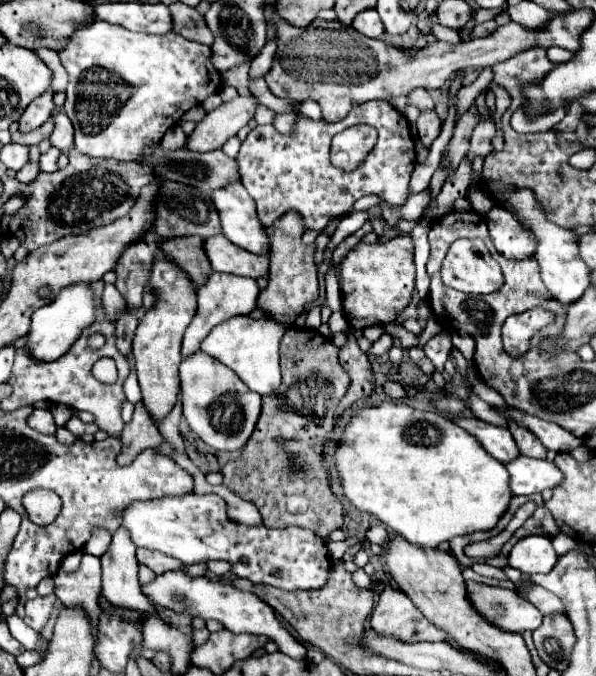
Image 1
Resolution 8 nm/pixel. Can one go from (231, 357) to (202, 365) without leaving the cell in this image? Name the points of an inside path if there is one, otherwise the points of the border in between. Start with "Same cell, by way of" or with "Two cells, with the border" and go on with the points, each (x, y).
Two cells, with the border (200, 350), (202, 353), (216, 359), (222, 365), (232, 369), (250, 391), (259, 393), (262, 397)

